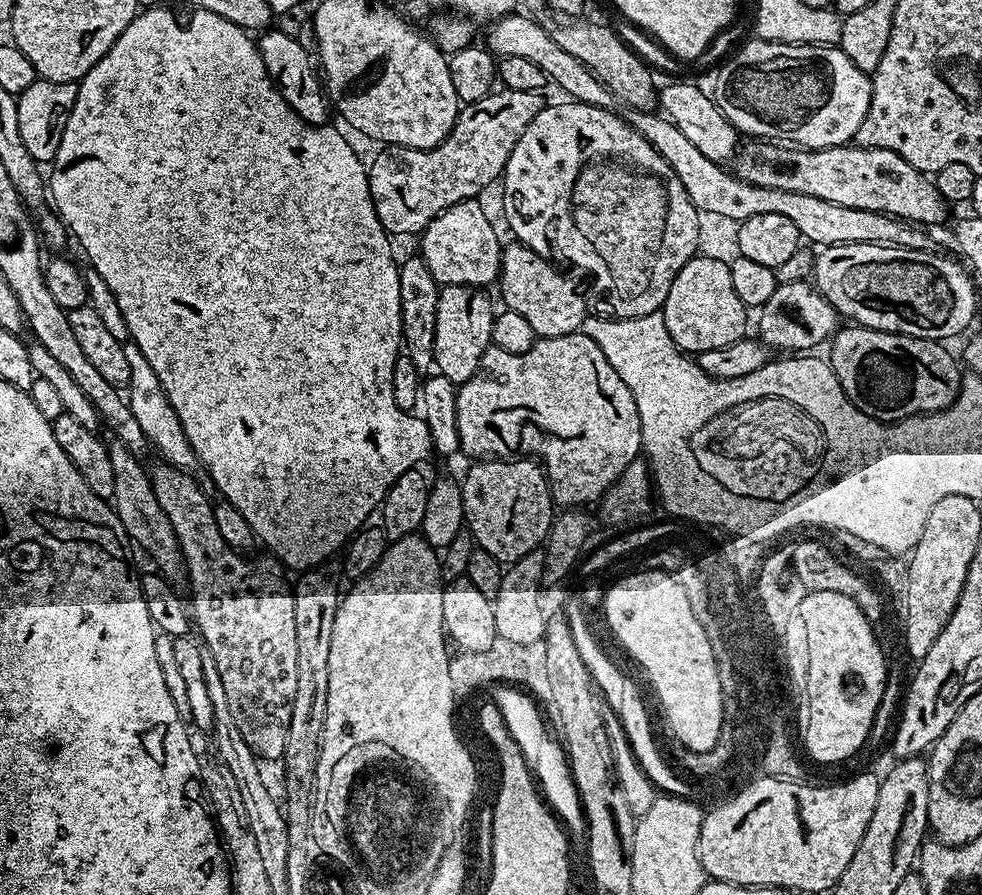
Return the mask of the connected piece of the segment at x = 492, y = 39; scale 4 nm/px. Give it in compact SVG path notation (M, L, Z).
M516 15L501 16L487 29L489 32L486 47L489 52L497 57L530 58L530 62L534 62L534 66L538 66L538 70L542 70L545 77L550 78L551 83L553 80L562 91L569 92L572 95L569 97L575 103L589 104L590 106L607 109L613 107L614 97L612 91L589 68L582 66L582 62L578 62L578 58L566 54L566 50L562 50L562 46L558 46L558 42L554 42L549 29L543 28L531 15Z

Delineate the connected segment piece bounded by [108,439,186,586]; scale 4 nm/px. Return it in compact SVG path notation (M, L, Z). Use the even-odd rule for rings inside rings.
M113 439L108 444L110 454L110 467L114 469L114 494L111 498L111 506L116 511L118 522L122 522L125 537L133 540L150 559L153 560L155 571L159 572L169 584L179 585L179 580L185 579L184 552L180 549L180 543L176 538L176 531L166 518L166 510L158 506L158 494L154 494L152 477L149 469L143 468L141 457L130 454L122 442Z

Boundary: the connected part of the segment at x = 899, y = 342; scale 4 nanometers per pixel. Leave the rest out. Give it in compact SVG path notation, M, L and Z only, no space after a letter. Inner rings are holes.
M855 322L847 326L836 329L836 335L830 344L830 363L846 398L850 398L850 402L854 402L862 414L881 422L909 420L912 416L922 416L929 412L945 412L958 398L962 364L944 349L947 347L941 341L864 328Z

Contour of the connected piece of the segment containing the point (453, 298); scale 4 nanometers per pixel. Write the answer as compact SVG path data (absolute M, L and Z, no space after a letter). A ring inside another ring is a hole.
M445 284L440 289L438 298L438 322L434 326L434 368L437 373L457 386L465 384L478 370L482 362L482 354L492 344L492 317L494 307L488 301L487 291Z

